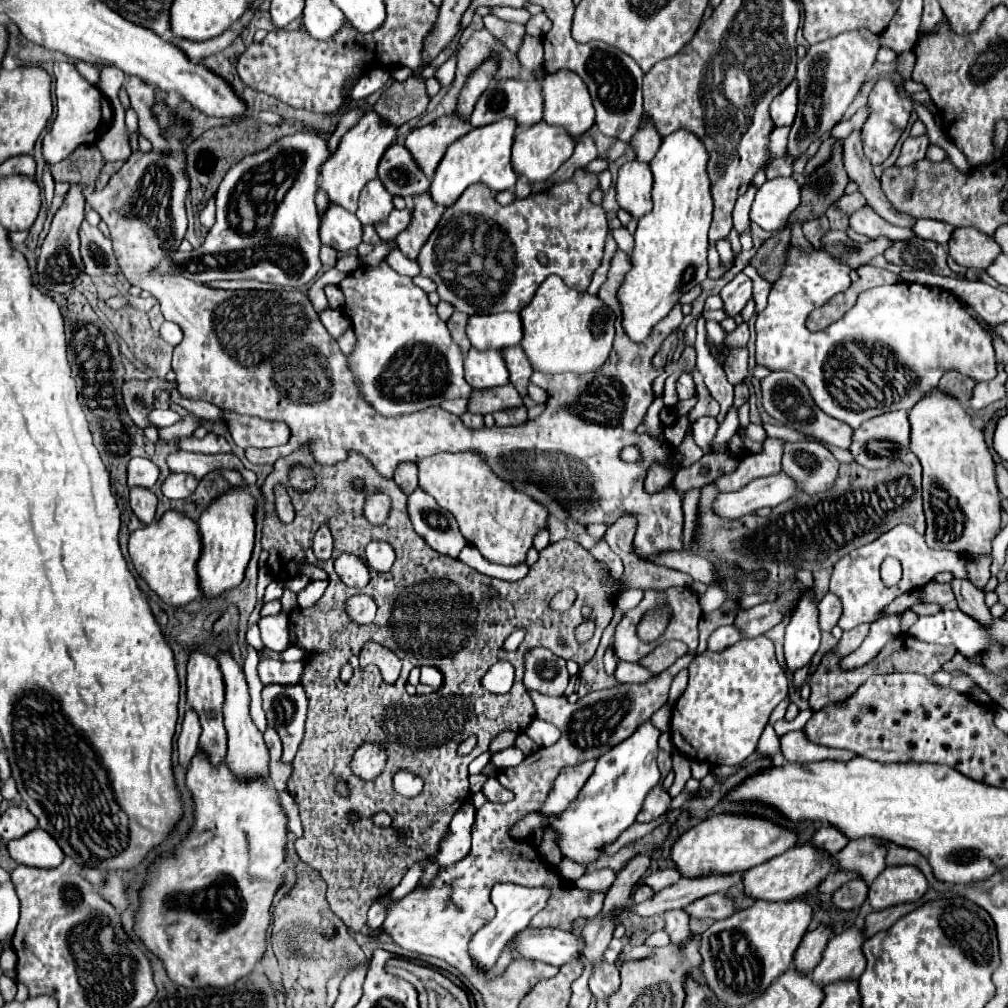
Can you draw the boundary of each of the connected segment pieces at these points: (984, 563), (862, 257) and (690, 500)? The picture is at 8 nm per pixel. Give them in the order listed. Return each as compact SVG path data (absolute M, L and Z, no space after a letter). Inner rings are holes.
M991 555L969 557L965 569L967 569L969 581L983 591L985 585L987 585L987 581L989 581L989 577L991 577L991 571L989 571L991 569Z
M829 231L821 239L821 249L829 251L829 255L835 259L843 259L843 263L847 263L847 267L851 269L869 263L875 255L883 253L889 245L891 241L885 237L873 239L869 243L855 243L853 239L847 237L845 231Z
M689 489L683 493L683 513L685 513L685 531L683 531L683 551L687 551L687 543L691 543L691 535L695 535L695 515L701 499L701 489Z

